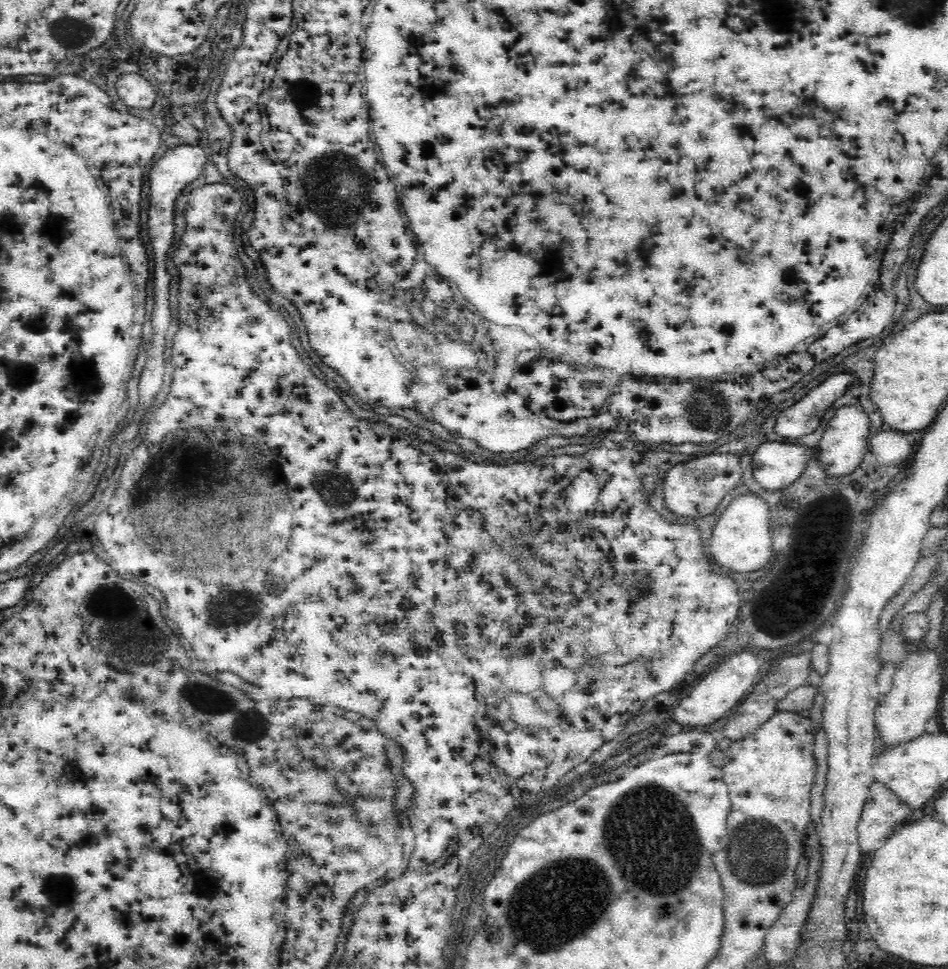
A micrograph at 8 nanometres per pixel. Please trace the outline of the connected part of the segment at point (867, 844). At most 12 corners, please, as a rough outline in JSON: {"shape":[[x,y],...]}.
{"shape":[[873,781],[856,824],[864,852],[908,824],[913,806]]}

